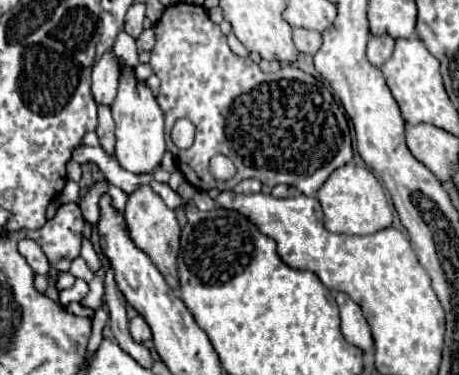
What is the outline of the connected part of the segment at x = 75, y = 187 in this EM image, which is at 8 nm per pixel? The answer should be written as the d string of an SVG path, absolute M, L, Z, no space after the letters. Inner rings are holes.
M67 180L65 187L59 195L59 200L61 204L73 202L79 205L79 201L81 201L79 185L72 180Z

